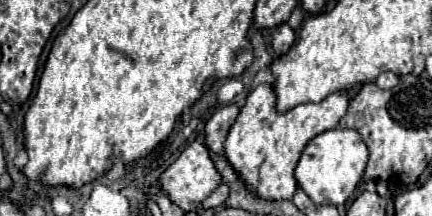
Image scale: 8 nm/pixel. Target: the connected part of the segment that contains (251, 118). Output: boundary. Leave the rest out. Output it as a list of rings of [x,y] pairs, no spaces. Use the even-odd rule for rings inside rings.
[[[271,83],[257,85],[247,103],[241,107],[241,113],[229,135],[225,139],[225,155],[233,169],[241,175],[251,191],[255,191],[263,199],[293,199],[297,189],[297,181],[293,177],[297,161],[305,149],[305,145],[323,131],[335,129],[339,119],[347,113],[349,95],[347,91],[337,91],[325,97],[319,103],[303,103],[285,113],[275,109],[275,91]],[[247,107],[257,107],[253,113],[247,113]]]

